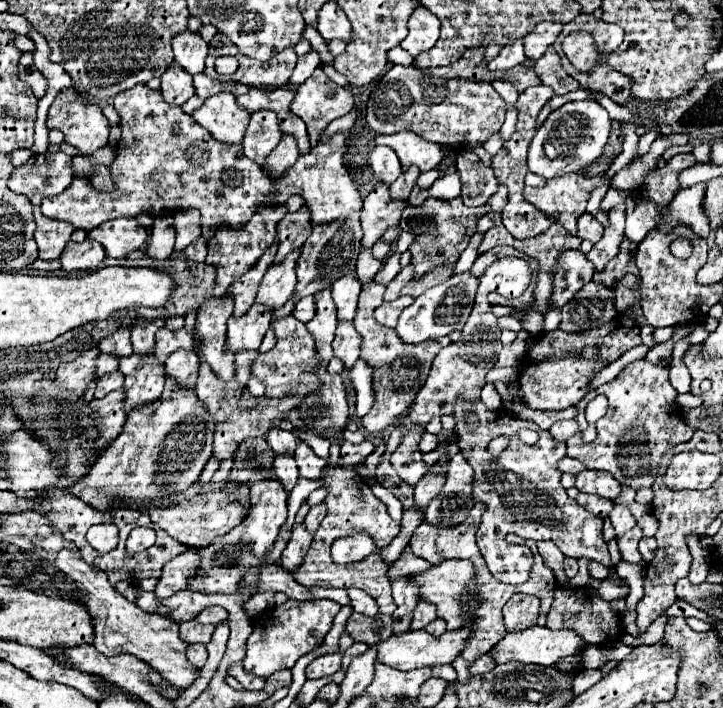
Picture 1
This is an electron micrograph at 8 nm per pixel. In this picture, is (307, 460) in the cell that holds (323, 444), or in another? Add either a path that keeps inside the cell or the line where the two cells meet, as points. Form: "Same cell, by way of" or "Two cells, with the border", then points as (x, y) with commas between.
Two cells, with the border (298, 440), (306, 441), (308, 446), (328, 463)

